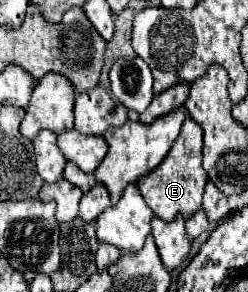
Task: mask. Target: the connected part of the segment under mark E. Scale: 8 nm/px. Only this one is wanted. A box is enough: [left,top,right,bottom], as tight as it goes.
[136,116,208,222]

